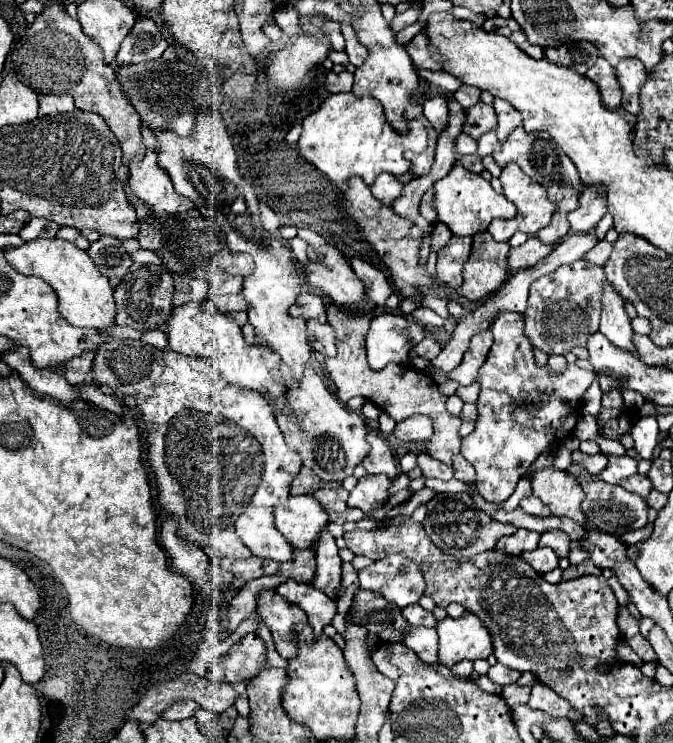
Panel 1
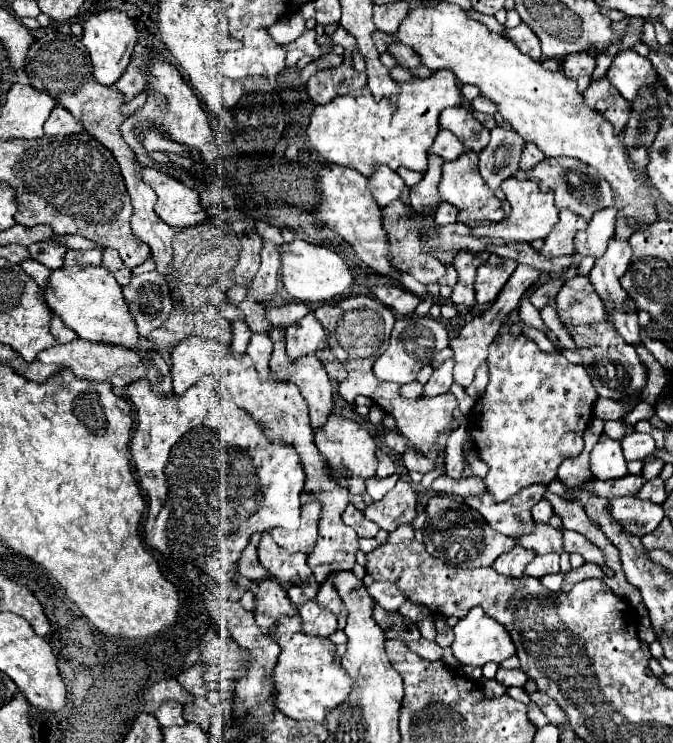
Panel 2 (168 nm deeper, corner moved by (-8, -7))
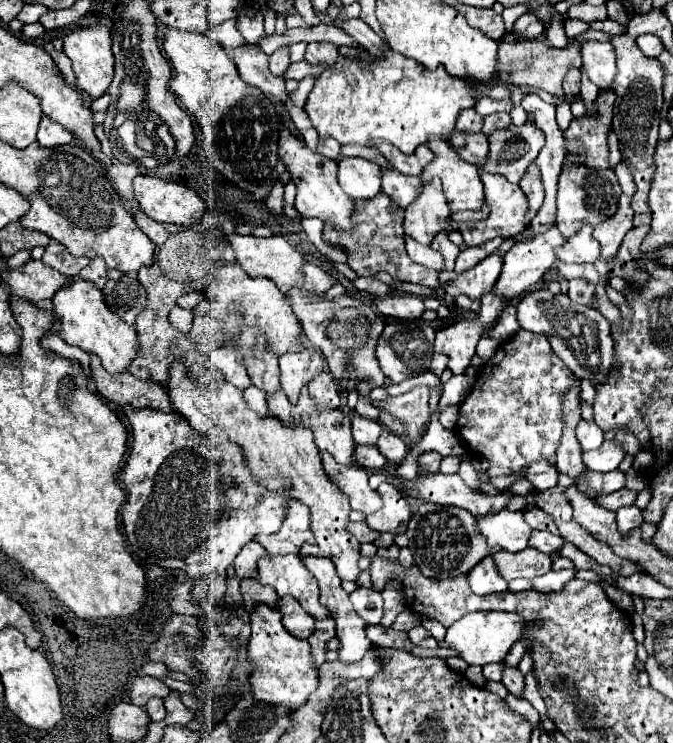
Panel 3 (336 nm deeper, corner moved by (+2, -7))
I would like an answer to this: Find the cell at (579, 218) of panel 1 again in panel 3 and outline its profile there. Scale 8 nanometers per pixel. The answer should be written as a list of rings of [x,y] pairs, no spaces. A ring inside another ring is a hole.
[[[583,225],[563,247],[557,249],[557,259],[563,263],[593,263],[599,257],[599,243],[591,233],[593,227]]]

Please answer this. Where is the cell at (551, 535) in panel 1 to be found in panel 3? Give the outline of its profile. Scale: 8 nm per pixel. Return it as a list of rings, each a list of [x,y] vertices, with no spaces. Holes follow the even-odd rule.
[[[501,509],[495,515],[483,515],[477,519],[479,531],[485,535],[489,547],[503,547],[507,551],[521,551],[527,547],[531,527],[525,523],[521,511]]]

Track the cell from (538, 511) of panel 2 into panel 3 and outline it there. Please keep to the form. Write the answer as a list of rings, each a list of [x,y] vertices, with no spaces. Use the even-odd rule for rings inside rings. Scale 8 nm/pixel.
[[[533,507],[533,511],[525,511],[525,521],[533,527],[533,529],[543,529],[543,531],[551,531],[551,533],[557,533],[557,527],[555,527],[555,521],[551,515],[547,515],[543,509],[539,507]]]

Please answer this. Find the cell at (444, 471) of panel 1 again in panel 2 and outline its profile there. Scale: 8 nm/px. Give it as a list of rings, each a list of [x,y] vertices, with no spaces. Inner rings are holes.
[[[407,449],[403,454],[404,465],[408,471],[419,471],[419,473],[429,473],[435,469],[435,463],[425,459],[422,454],[414,449]]]

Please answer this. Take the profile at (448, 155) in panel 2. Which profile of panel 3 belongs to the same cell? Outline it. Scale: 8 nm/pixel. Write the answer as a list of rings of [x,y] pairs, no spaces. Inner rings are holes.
[[[373,139],[371,147],[377,149],[403,175],[415,175],[415,177],[419,177],[421,171],[423,171],[423,167],[433,159],[433,153],[425,145],[417,147],[417,151],[411,153],[411,155],[405,155],[405,153],[397,151],[397,147],[393,147],[391,143],[381,141],[381,139]]]

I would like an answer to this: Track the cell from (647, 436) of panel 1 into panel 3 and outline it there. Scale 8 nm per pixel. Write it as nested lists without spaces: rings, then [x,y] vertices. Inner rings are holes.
[[[609,441],[609,443],[603,443],[599,449],[585,451],[583,463],[589,471],[609,473],[609,471],[615,471],[619,467],[623,457],[625,457],[625,451],[621,449],[621,445],[617,445],[615,441]]]

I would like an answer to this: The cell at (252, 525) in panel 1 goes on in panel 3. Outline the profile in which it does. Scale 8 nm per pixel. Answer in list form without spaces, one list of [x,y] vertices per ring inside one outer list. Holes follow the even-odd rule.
[[[283,555],[283,557],[269,557],[259,561],[259,581],[261,585],[269,585],[277,591],[279,597],[293,597],[301,603],[301,607],[311,613],[315,619],[331,617],[329,609],[319,603],[317,581],[301,563],[297,555]]]

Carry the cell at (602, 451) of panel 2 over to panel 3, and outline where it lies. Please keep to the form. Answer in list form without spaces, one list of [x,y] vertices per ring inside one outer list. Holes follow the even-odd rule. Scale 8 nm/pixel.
[[[579,421],[577,425],[577,439],[583,451],[593,451],[603,443],[603,431],[597,427],[595,421]]]

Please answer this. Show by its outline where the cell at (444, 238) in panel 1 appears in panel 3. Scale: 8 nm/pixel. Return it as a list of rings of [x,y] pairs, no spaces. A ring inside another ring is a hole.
[[[493,253],[469,271],[463,271],[463,273],[441,271],[439,283],[447,295],[453,295],[453,297],[467,295],[469,299],[479,299],[481,295],[485,295],[493,289],[493,283],[497,281],[501,267],[503,267],[503,257]]]

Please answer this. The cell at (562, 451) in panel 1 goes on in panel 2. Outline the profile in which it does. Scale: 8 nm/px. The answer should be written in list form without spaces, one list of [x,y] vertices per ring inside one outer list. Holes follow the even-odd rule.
[[[531,485],[519,491],[519,495],[513,495],[507,499],[507,503],[495,503],[491,495],[481,497],[467,497],[465,503],[477,509],[491,529],[503,533],[503,535],[527,535],[535,529],[531,507],[537,504],[547,491],[547,485]]]

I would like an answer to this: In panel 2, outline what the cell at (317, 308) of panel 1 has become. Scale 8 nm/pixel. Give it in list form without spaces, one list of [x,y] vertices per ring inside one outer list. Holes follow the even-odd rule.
[[[313,311],[287,327],[287,355],[299,357],[319,347],[327,347],[327,333]]]

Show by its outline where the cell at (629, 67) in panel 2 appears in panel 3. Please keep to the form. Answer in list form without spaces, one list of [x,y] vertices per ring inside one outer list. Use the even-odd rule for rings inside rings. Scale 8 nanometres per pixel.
[[[587,41],[587,43],[581,43],[581,57],[583,57],[583,69],[587,77],[599,89],[611,89],[611,83],[617,73],[613,47],[609,43]]]

